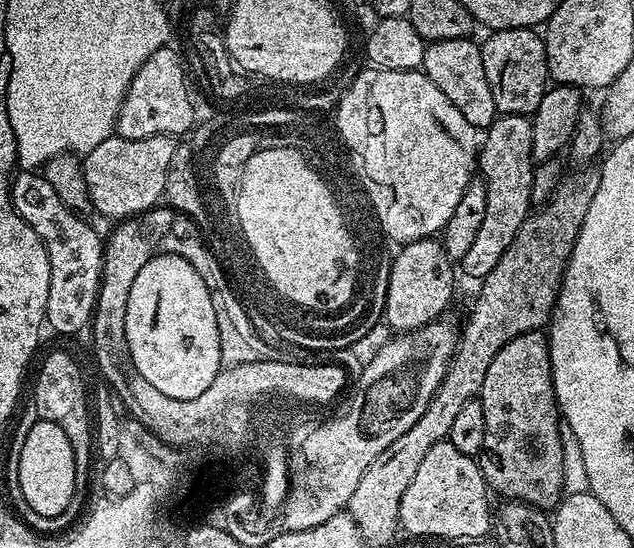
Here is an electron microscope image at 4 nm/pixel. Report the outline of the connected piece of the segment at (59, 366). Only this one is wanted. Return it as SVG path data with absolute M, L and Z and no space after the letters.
M63 350L53 351L52 354L44 360L43 367L39 370L39 379L35 382L35 410L39 413L36 415L38 415L40 419L49 422L58 422L59 427L69 436L69 440L73 444L73 452L75 453L75 487L73 488L73 500L69 500L69 508L65 508L65 512L61 512L63 518L59 516L43 518L35 522L31 529L35 529L36 526L59 526L65 531L67 528L63 525L63 522L67 523L67 518L71 518L75 523L78 522L89 502L89 499L87 500L87 489L91 486L91 430L93 432L91 417L93 410L89 405L89 398L87 402L87 386L83 383L83 374L79 371L79 366Z

